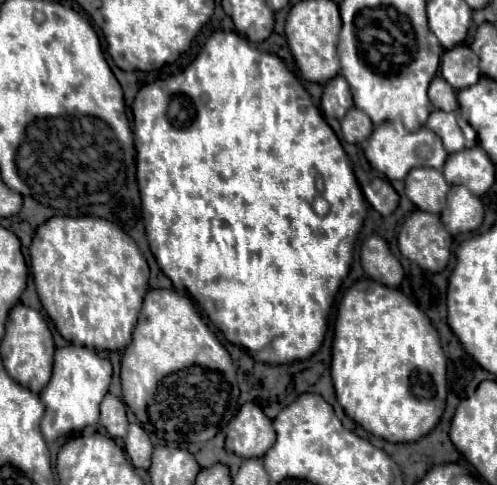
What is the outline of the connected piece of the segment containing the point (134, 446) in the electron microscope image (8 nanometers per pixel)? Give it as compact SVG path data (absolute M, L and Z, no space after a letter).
M136 423L130 425L128 437L124 439L124 449L126 449L128 457L132 459L134 467L140 467L140 469L148 469L150 467L152 443L150 443L148 435L144 433L144 429L140 425L136 425Z

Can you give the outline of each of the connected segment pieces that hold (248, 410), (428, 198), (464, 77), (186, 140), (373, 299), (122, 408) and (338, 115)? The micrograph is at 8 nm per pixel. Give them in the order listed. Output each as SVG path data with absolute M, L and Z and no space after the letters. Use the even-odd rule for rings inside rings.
M244 403L226 429L226 449L244 459L262 457L274 441L276 433L272 421L252 403Z
M416 167L406 175L406 195L422 211L440 213L446 207L450 185L444 173L432 167Z
M458 45L442 55L440 73L456 91L470 87L480 79L478 57L470 47Z
M216 31L208 37L206 45L198 53L198 57L178 75L168 77L164 81L154 81L142 87L132 105L134 113L134 143L136 143L136 179L140 197L142 197L142 217L146 223L146 237L150 249L160 265L160 269L170 277L174 290L182 296L194 297L195 309L203 311L224 335L229 343L246 345L244 349L262 361L272 363L292 363L304 361L314 355L326 333L326 319L334 298L342 284L342 279L350 271L352 249L366 217L368 205L358 185L364 185L363 178L357 178L352 170L349 157L359 156L356 145L341 141L332 127L324 121L322 113L314 105L308 91L296 79L296 75L284 65L278 55L258 51L236 31ZM322 195L330 203L328 215L320 217L314 213L312 203Z
M360 279L344 293L338 307L332 343L332 381L338 403L344 407L346 415L366 431L390 443L412 443L428 435L446 407L449 389L446 367L447 358L438 331L430 319L420 313L420 307L404 293L374 279Z
M106 395L102 405L100 405L100 423L106 427L106 431L112 437L126 437L126 429L128 429L128 419L126 419L126 405L114 397L114 395Z
M338 75L330 83L324 85L324 95L322 95L322 111L326 119L342 119L346 111L352 107L352 91L348 81Z

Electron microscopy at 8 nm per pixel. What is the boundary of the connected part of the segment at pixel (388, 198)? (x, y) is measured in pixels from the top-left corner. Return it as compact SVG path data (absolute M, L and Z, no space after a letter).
M372 179L368 185L362 189L368 203L380 213L380 215L390 215L398 207L398 193L392 189L388 179Z

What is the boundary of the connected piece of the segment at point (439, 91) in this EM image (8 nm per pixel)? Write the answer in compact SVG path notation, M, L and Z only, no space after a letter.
M438 75L428 89L428 97L432 101L432 105L440 111L456 111L458 109L458 101L456 101L456 91Z

